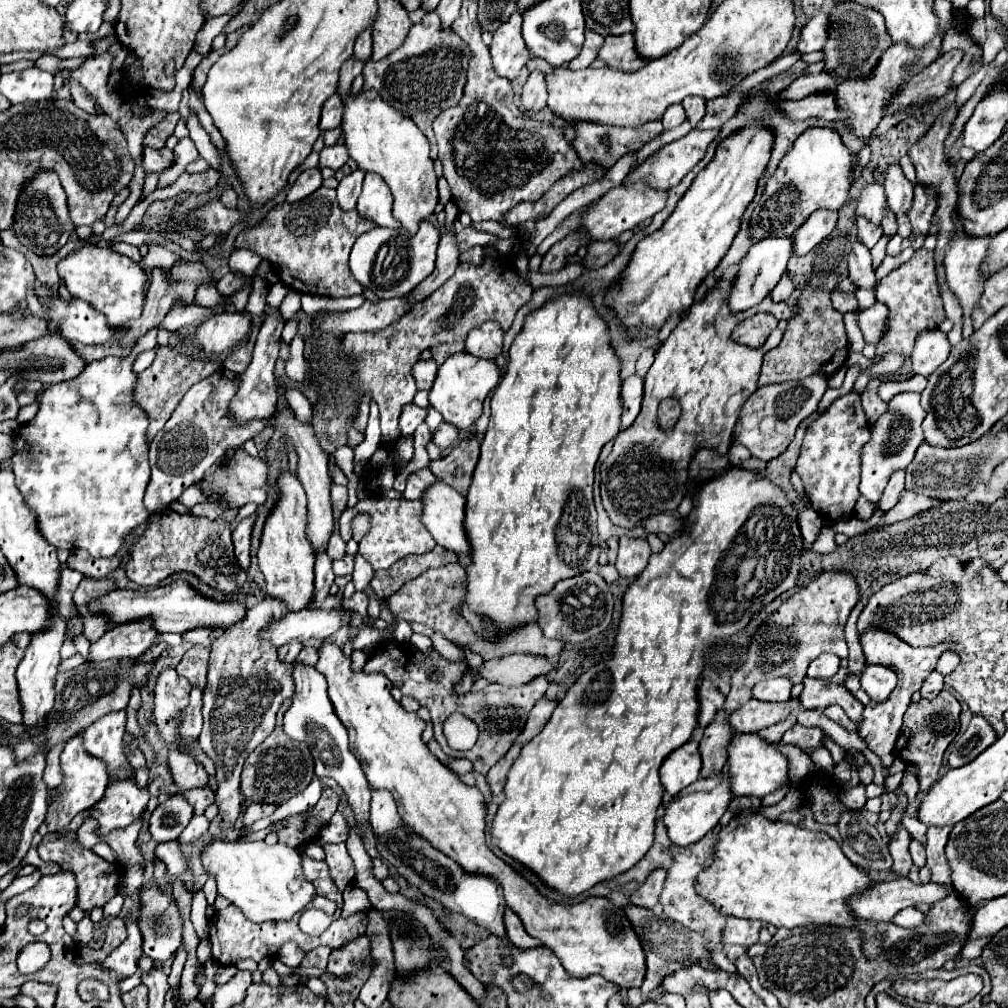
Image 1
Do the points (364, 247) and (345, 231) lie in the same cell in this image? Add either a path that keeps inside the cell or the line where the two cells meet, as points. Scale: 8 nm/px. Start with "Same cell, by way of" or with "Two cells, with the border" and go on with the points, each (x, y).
Two cells, with the border (365, 288), (352, 275), (349, 268), (349, 256), (354, 243), (364, 233), (371, 231), (377, 226)

